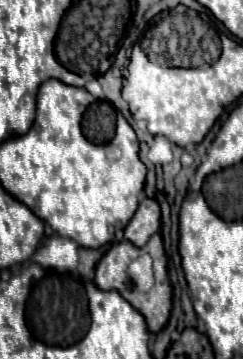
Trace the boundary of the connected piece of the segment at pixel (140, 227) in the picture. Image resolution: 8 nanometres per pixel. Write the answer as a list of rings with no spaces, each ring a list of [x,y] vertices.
[[[142,198],[136,214],[124,228],[124,238],[136,246],[144,246],[152,234],[160,230],[160,206],[154,198]]]

